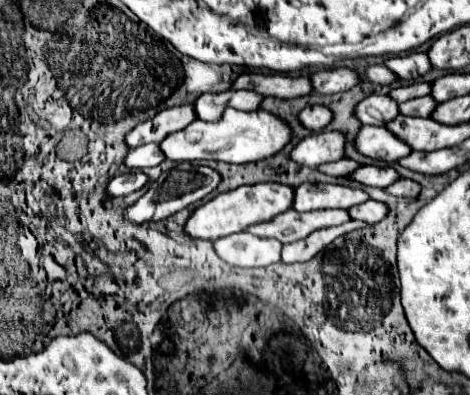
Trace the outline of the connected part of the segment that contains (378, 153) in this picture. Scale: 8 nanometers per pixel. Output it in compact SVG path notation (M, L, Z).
M363 125L361 133L357 135L357 151L373 159L393 163L409 155L413 149L409 149L409 145L405 145L405 141L401 141L399 137L393 137L393 133L389 133L389 129L385 127Z

